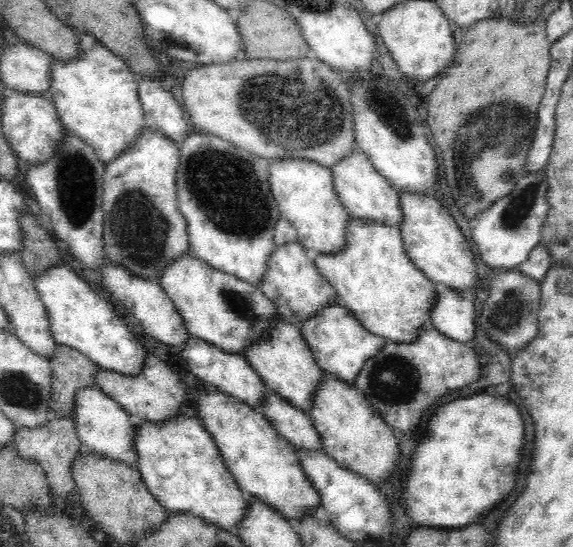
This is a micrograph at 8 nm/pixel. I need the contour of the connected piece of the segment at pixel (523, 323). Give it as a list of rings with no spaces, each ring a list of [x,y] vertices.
[[[517,269],[501,271],[490,284],[488,298],[482,310],[476,314],[475,326],[496,342],[506,356],[516,357],[526,344],[538,334],[539,299],[541,286],[528,276],[522,276]]]

